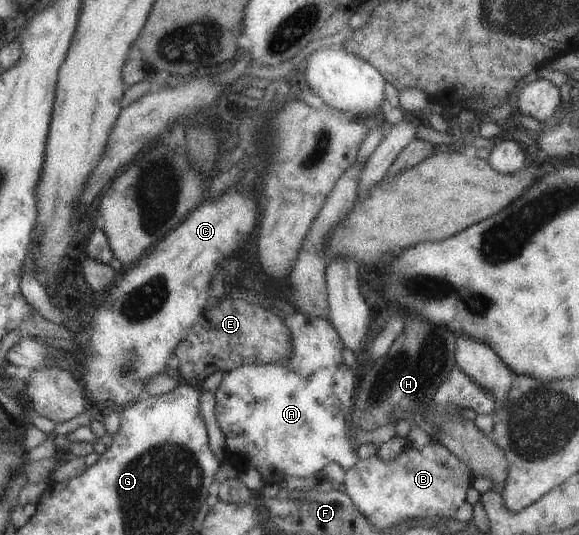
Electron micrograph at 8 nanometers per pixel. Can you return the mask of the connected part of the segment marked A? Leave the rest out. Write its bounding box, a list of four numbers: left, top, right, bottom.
[214,312,357,484]

